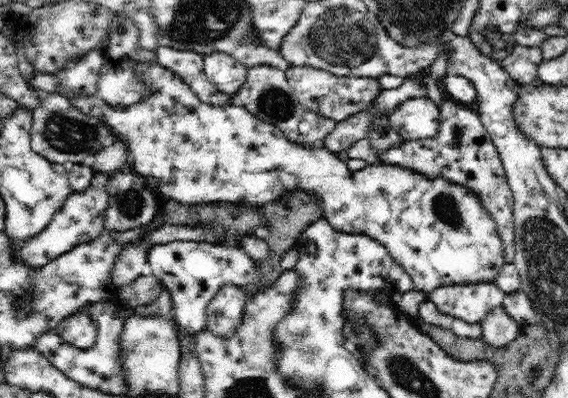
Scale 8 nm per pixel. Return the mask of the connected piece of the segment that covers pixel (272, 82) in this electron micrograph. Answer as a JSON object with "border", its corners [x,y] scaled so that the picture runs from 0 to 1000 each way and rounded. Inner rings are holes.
{"border":[[[454,161],[435,173],[433,206],[417,226],[410,261],[430,269],[460,304],[495,322],[502,344],[525,362],[565,362],[567,349],[592,317],[585,299],[544,281],[519,244],[502,178],[475,163]]]}

